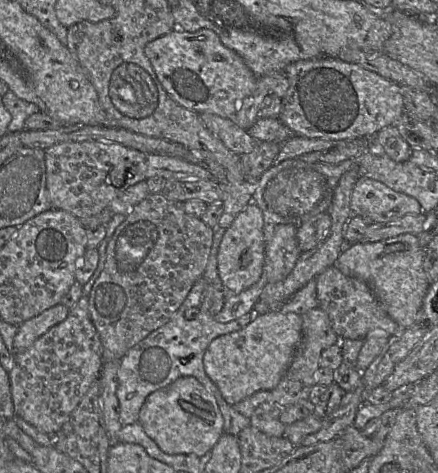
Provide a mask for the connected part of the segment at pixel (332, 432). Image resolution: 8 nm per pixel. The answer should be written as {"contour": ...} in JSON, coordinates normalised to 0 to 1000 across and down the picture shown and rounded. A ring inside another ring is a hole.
{"contour":[[[826,814],[808,827],[790,829],[774,860],[735,888],[733,907],[701,922],[689,943],[708,943],[731,934],[756,932],[779,920],[797,901],[806,899],[817,865],[831,854],[831,825]]]}

